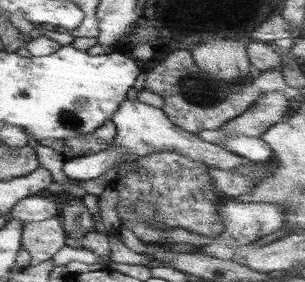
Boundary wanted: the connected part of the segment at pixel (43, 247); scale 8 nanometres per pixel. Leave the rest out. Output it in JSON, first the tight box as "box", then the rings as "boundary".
{"box":[21,216,67,266],"boundary":[[[61,216],[23,224],[21,248],[31,256],[30,266],[52,260],[64,245],[67,233]]]}

